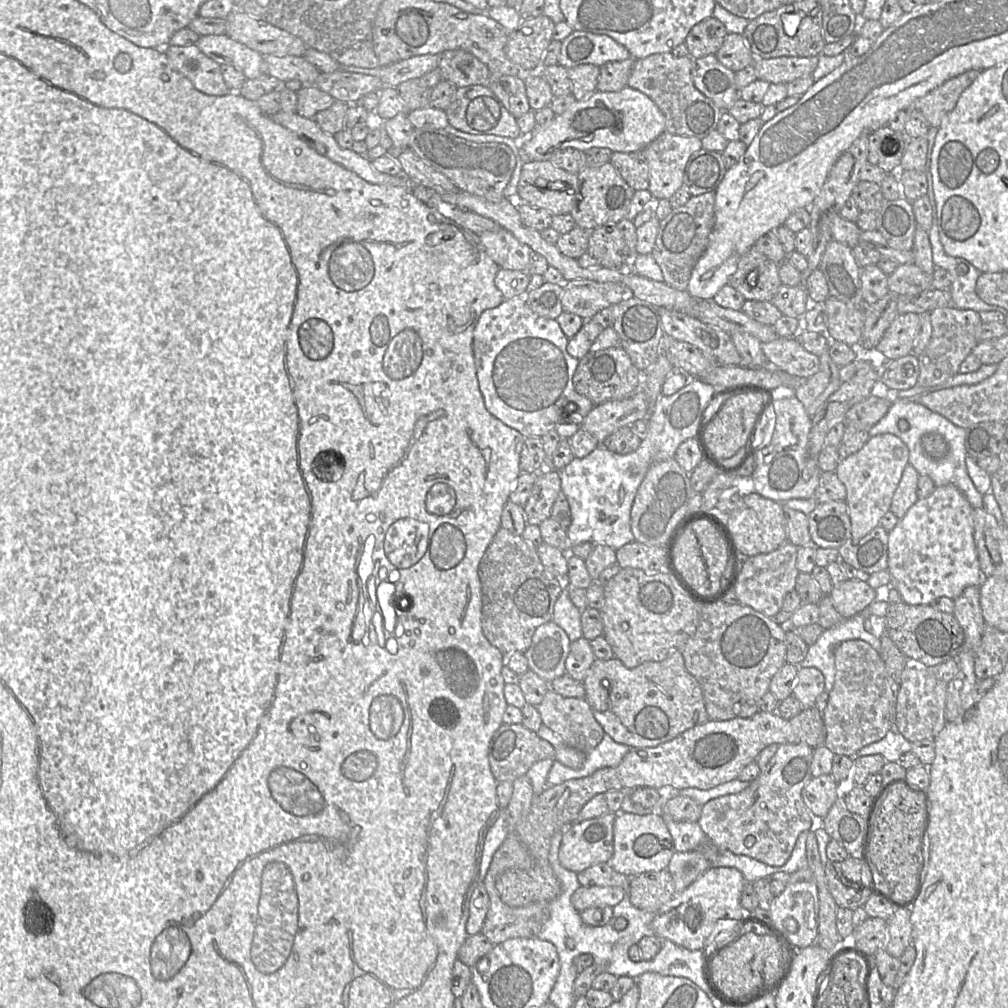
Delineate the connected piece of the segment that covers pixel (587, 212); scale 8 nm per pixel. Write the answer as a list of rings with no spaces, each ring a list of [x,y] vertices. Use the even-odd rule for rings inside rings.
[[[610,162],[598,166],[587,165],[577,177],[579,185],[576,202],[570,212],[577,227],[591,231],[599,226],[617,224],[626,217],[635,190],[624,181]]]

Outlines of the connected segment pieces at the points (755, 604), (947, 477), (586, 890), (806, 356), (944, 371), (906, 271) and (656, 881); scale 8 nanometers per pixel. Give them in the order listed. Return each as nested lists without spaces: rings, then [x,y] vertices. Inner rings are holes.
[[[789,540],[769,553],[748,556],[742,567],[737,565],[737,571],[732,583],[740,604],[747,605],[756,611],[773,617],[781,610],[785,595],[795,590],[796,578],[799,570],[796,567],[798,547]]]
[[[899,398],[892,403],[887,413],[868,431],[870,437],[884,433],[891,433],[906,444],[909,450],[909,464],[920,475],[930,477],[936,487],[955,486],[966,497],[973,509],[983,507],[1000,524],[1004,524],[1000,508],[993,493],[987,492],[982,495],[978,492],[968,475],[965,463],[965,459],[968,456],[965,448],[965,428],[955,425],[946,417],[933,412],[918,402]],[[900,419],[905,419],[909,423],[908,428],[904,431],[898,428]]]
[[[580,886],[570,898],[572,906],[578,911],[591,907],[615,906],[626,895],[627,890],[617,886]]]
[[[796,337],[762,342],[761,348],[768,361],[789,374],[808,378],[819,370],[819,357],[807,351]]]
[[[952,307],[936,308],[930,313],[930,320],[932,336],[918,356],[920,374],[917,385],[923,387],[939,385],[959,373],[961,363],[977,344],[976,331],[982,325],[978,312]]]
[[[899,264],[896,270],[888,275],[888,288],[890,292],[907,295],[934,289],[932,275],[925,274],[914,264]]]
[[[666,869],[646,872],[632,878],[628,892],[636,908],[655,914],[674,896],[674,881]]]

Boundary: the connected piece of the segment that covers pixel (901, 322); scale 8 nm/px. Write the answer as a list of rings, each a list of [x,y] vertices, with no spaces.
[[[899,314],[885,331],[875,349],[891,360],[906,356],[913,352],[914,342],[920,329],[919,314]]]

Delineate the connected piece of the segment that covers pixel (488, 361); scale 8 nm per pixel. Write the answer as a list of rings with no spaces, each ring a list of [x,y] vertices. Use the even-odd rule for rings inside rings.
[[[525,296],[505,299],[499,306],[485,310],[474,329],[473,350],[479,388],[487,410],[525,438],[542,437],[559,423],[574,422],[580,426],[594,404],[574,389],[573,375],[579,360],[568,353],[568,340],[556,319],[537,315],[527,305]],[[569,402],[577,405],[574,412],[565,411]]]

